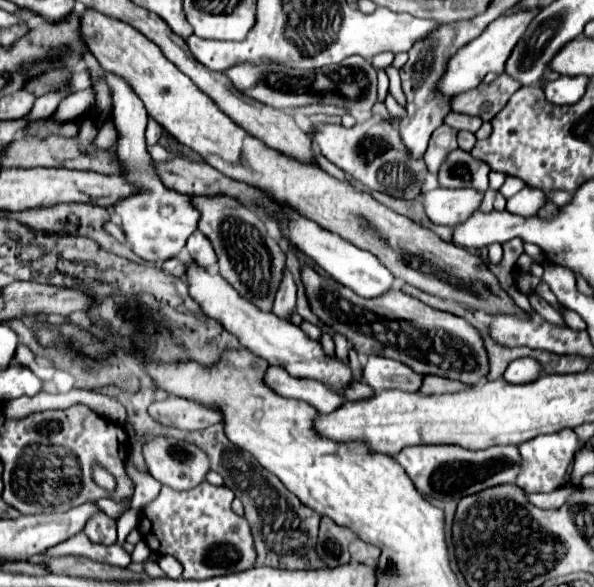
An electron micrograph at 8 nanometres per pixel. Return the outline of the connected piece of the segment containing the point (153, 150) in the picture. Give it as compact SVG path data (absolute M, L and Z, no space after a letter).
M156 144L156 146L148 146L148 152L150 152L150 156L152 156L154 162L168 162L168 160L174 158L174 156L172 156L168 150L164 150L160 144Z

